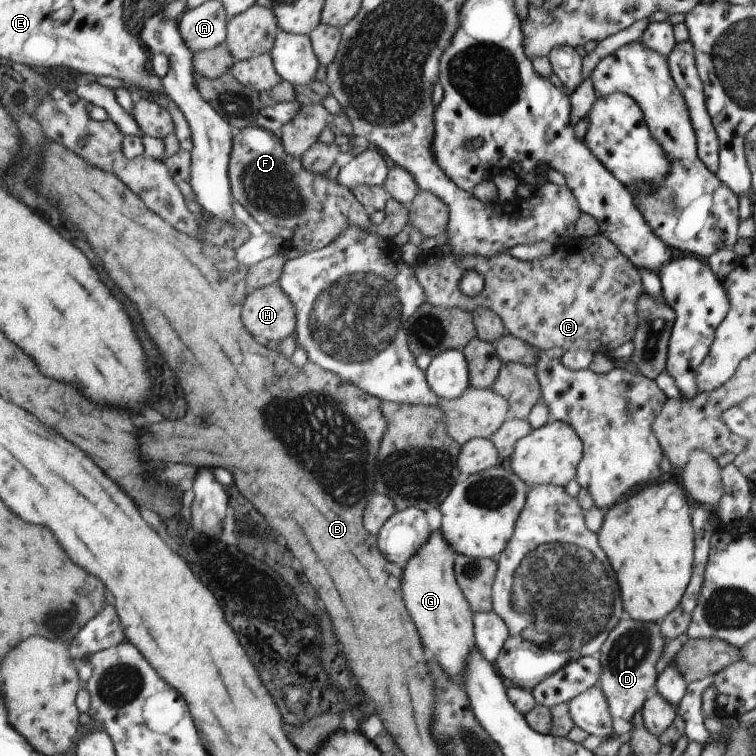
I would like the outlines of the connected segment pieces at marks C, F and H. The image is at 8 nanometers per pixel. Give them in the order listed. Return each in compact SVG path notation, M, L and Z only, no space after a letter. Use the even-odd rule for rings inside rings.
M601 233L581 239L571 239L554 247L548 256L533 260L519 260L508 253L480 257L479 255L456 255L449 250L441 252L440 257L429 250L419 253L412 264L415 278L423 288L425 302L434 307L457 307L464 311L473 312L477 307L494 312L503 323L507 333L515 338L524 340L539 351L576 351L584 350L608 354L617 346L631 341L639 326L639 302L644 290L640 273L632 262ZM474 270L484 278L484 287L474 297L465 297L459 290L458 282L462 272Z
M259 125L247 127L243 131L236 131L234 144L230 163L231 180L232 176L243 179L232 180L233 199L245 208L249 217L260 224L265 233L281 238L277 228L287 228L293 232L289 240L293 238L295 248L289 248L289 240L281 240L279 248L286 260L327 246L349 226L349 222L355 222L355 210L357 224L354 225L364 231L371 230L371 222L363 205L353 198L352 191L335 179L303 169L300 159L284 151L278 135Z
M277 282L249 293L242 320L255 336L279 343L295 328L293 305Z

